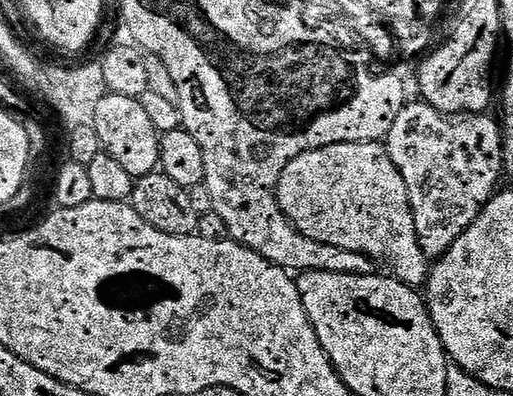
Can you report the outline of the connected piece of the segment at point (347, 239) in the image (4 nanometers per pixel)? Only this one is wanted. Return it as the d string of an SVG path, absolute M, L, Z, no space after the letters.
M383 143L335 144L304 152L300 157L294 158L290 167L290 178L291 176L288 188L292 191L292 197L288 202L286 200L283 210L297 231L318 243L329 243L342 250L356 251L376 262L380 262L380 259L393 260L400 267L401 277L427 281L430 260L419 246L408 187Z

